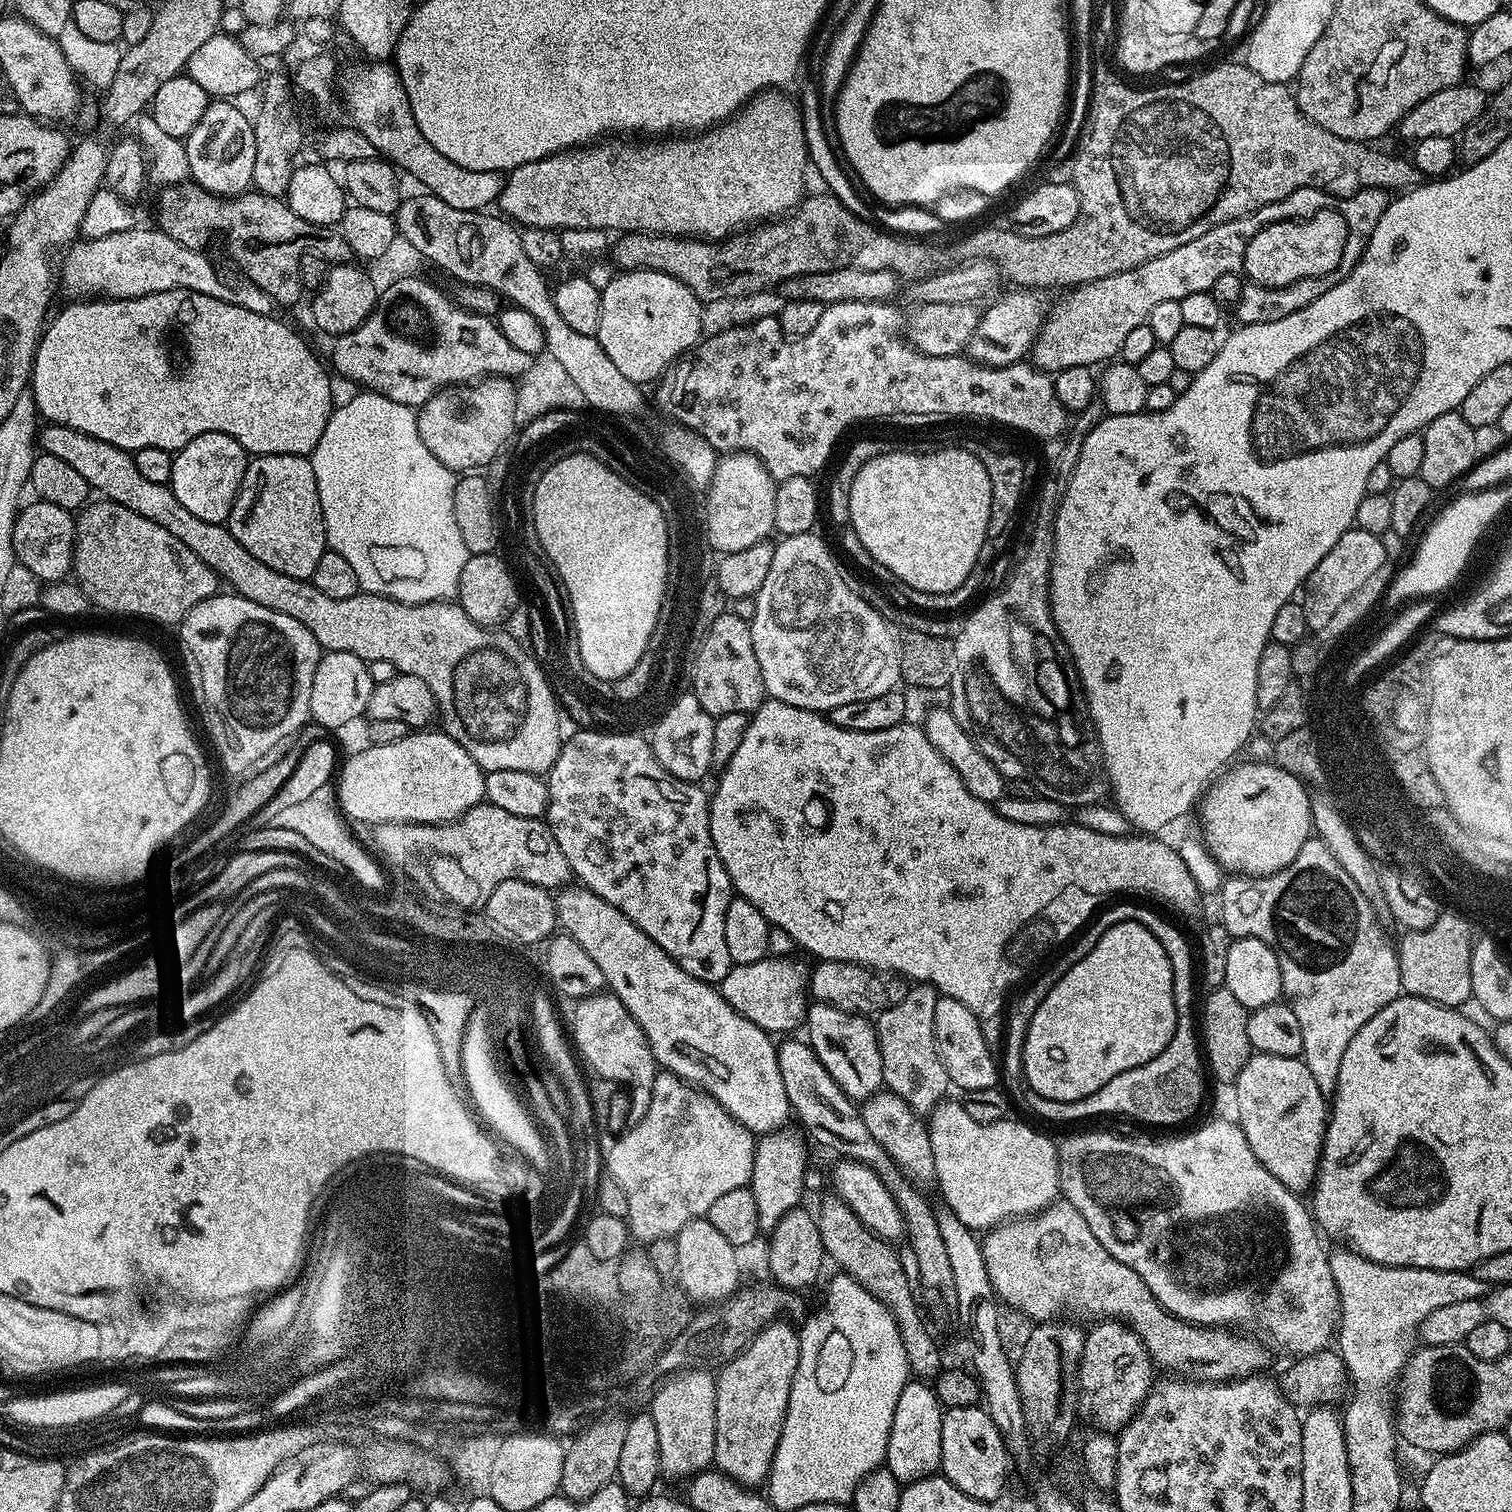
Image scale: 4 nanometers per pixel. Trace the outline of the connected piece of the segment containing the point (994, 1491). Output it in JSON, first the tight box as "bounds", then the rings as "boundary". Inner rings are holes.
{"bounds":[940,1406,1010,1502],"boundary":[[[962,1406],[944,1412],[940,1466],[943,1476],[954,1482],[962,1494],[970,1494],[970,1498],[985,1502],[999,1501],[1005,1495],[1003,1492],[1004,1483],[1008,1480],[1008,1464],[1010,1457],[1004,1449],[1002,1434],[998,1434],[998,1426],[994,1426],[983,1407]]]}

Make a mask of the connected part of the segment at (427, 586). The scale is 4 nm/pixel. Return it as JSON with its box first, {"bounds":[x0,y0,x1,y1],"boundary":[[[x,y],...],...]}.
{"bounds":[310,390,470,604],"boundary":[[[360,390],[357,393],[357,396],[350,397],[341,408],[340,405],[333,407],[332,416],[326,422],[326,430],[322,430],[322,438],[318,438],[318,446],[310,453],[314,478],[318,482],[318,498],[324,515],[324,533],[328,539],[328,548],[342,554],[342,558],[346,558],[346,563],[354,569],[354,574],[358,578],[361,592],[385,596],[403,604],[452,600],[460,591],[462,566],[466,566],[470,555],[466,550],[466,542],[462,542],[458,522],[454,522],[454,490],[457,477],[452,469],[442,466],[442,462],[438,462],[438,458],[434,458],[434,454],[426,450],[426,442],[422,442],[422,434],[418,434],[417,409],[402,402],[394,402],[377,392]]]}

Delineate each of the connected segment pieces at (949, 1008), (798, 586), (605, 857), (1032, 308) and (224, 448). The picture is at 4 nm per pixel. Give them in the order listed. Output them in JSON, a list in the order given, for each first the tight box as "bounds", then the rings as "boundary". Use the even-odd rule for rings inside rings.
[{"bounds":[934,996,998,1093],"boundary":[[[940,996],[938,1006],[934,1006],[934,1034],[936,1035],[936,1049],[946,1066],[946,1074],[953,1085],[960,1087],[965,1093],[972,1090],[984,1090],[986,1087],[997,1087],[998,1060],[992,1057],[988,1049],[988,1040],[980,1029],[981,1017],[975,1016],[970,1009],[962,1006],[949,996]]]},{"bounds":[751,531,901,714],"boundary":[[[811,531],[785,536],[776,544],[766,582],[755,594],[757,609],[751,621],[752,637],[764,691],[771,699],[831,714],[838,706],[846,706],[846,702],[878,698],[878,694],[891,692],[901,683],[900,641],[888,619],[844,581],[827,542],[816,535]]]},{"bounds":[546,731,734,986],"boundary":[[[576,731],[580,732],[561,743],[558,758],[546,774],[546,823],[566,854],[573,877],[622,910],[686,974],[719,986],[733,965],[726,946],[726,910],[734,899],[734,889],[710,838],[709,793],[703,792],[699,783],[674,778],[658,762],[651,743],[636,732]]]},{"bounds":[966,287,1050,368],"boundary":[[[1013,287],[1011,291],[1005,296],[997,295],[991,301],[993,304],[983,309],[978,330],[974,330],[966,349],[967,355],[977,364],[989,364],[991,368],[1019,364],[1035,345],[1036,335],[1049,314],[1050,300],[1044,297],[1047,295],[1043,291],[1034,288]]]},{"bounds":[170,432,249,524],"boundary":[[[217,432],[202,434],[173,455],[172,479],[170,481],[172,493],[178,498],[178,502],[182,502],[182,506],[186,506],[186,510],[190,510],[190,514],[195,514],[197,518],[206,518],[206,522],[224,524],[232,513],[236,495],[242,486],[242,478],[248,469],[249,459],[249,453],[245,452],[243,446],[234,438]]]}]

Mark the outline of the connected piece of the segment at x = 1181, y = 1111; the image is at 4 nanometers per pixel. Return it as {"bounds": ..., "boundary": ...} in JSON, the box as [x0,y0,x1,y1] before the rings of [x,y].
{"bounds":[1032,902,1206,1124],"boundary":[[[1120,902],[1120,912],[1124,916],[1130,916],[1134,922],[1146,926],[1158,942],[1162,942],[1162,950],[1166,950],[1166,958],[1170,958],[1170,970],[1172,971],[1172,985],[1174,986],[1174,1006],[1176,1007],[1176,1028],[1168,1037],[1168,1045],[1160,1050],[1156,1056],[1149,1056],[1141,1064],[1133,1064],[1122,1074],[1110,1078],[1106,1086],[1102,1086],[1094,1094],[1090,1094],[1081,1100],[1051,1100],[1033,1095],[1032,1108],[1040,1116],[1048,1120],[1084,1120],[1087,1116],[1129,1116],[1132,1120],[1141,1120],[1144,1124],[1180,1124],[1188,1120],[1200,1108],[1204,1100],[1204,1076],[1206,1068],[1202,1063],[1202,1048],[1198,1043],[1198,1020],[1192,1017],[1192,991],[1198,984],[1198,972],[1194,967],[1194,948],[1188,945],[1188,940],[1168,920],[1163,920],[1156,912],[1148,908],[1139,908],[1130,902]]]}

